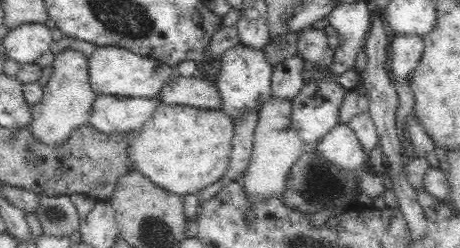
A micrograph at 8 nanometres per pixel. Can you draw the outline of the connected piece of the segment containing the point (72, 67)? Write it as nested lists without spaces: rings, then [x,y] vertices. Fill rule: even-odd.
[[[68,48],[55,54],[50,81],[43,87],[43,97],[31,109],[29,124],[38,141],[52,147],[61,145],[68,135],[83,124],[88,124],[96,93],[89,82],[88,58],[77,49]]]

